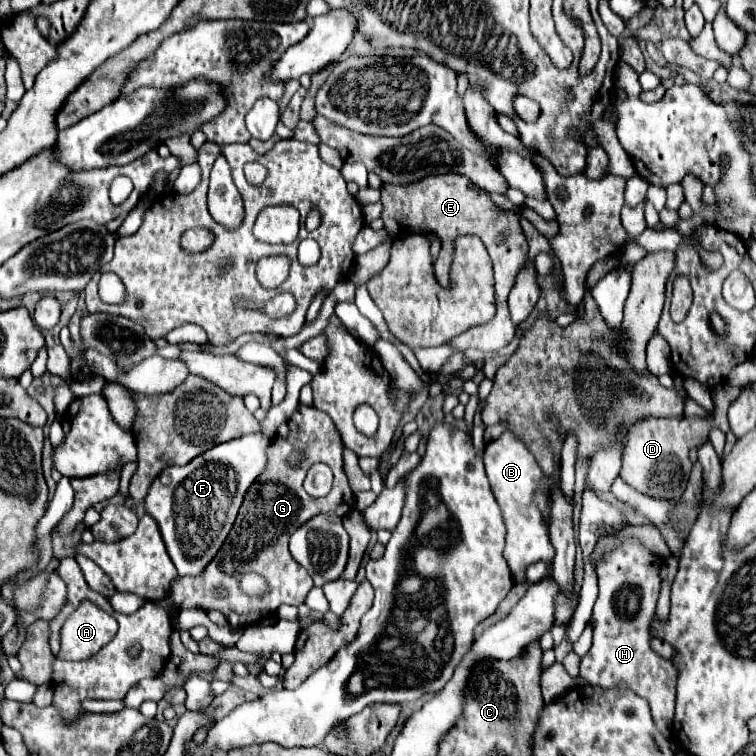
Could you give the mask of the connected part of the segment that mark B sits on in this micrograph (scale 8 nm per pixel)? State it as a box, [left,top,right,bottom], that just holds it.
[484,433,554,583]

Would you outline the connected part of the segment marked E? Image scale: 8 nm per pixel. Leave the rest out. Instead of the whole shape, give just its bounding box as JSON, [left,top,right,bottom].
[381,173,528,351]

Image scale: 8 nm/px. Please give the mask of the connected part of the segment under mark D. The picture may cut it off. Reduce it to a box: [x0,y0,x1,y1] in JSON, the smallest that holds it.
[620,383,740,501]

